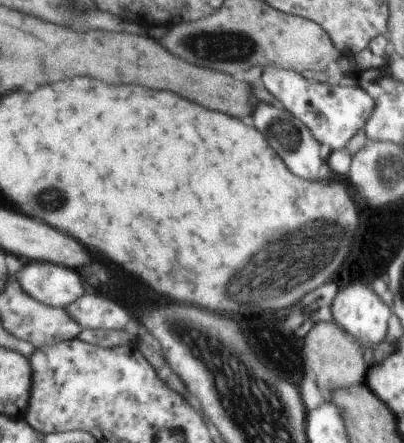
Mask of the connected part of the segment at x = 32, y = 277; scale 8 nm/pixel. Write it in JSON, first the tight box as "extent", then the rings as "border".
{"extent":[16,261,84,309],"border":[[[32,261],[16,275],[31,297],[46,305],[68,309],[84,295],[78,273],[60,264]]]}

